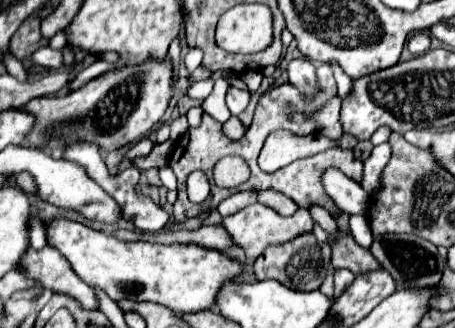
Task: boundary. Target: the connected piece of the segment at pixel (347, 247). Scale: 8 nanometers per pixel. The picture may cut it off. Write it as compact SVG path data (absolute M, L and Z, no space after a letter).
M338 229L338 233L328 235L328 243L332 247L332 265L334 269L346 267L352 273L362 273L370 269L378 269L380 263L372 257L372 253L356 243L352 233Z

